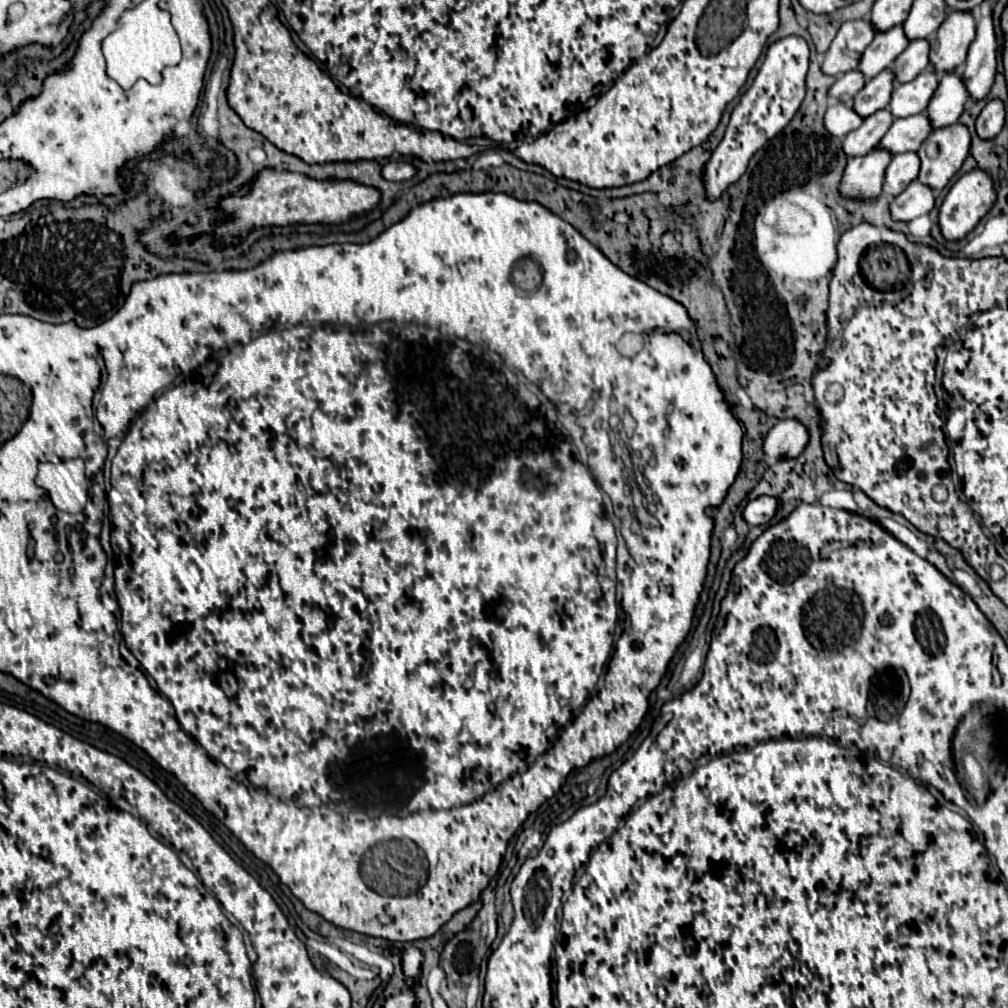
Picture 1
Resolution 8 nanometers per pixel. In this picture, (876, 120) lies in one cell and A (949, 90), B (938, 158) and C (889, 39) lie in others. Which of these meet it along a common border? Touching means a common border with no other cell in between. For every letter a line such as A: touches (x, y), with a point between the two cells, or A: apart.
A: apart
B: apart
C: apart

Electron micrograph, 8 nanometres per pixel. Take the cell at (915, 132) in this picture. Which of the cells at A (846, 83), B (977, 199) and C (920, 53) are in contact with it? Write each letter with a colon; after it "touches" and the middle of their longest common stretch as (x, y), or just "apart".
A: apart
B: apart
C: apart

